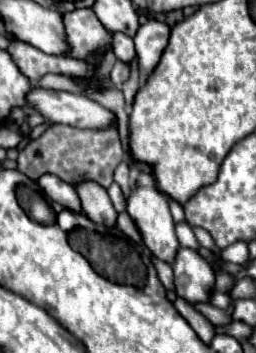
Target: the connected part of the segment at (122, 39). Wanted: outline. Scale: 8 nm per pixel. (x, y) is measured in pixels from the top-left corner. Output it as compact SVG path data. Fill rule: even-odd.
M113 33L111 43L113 43L113 53L115 53L115 57L121 59L121 61L125 61L125 63L131 63L131 59L135 57L133 39L127 37L125 33Z

